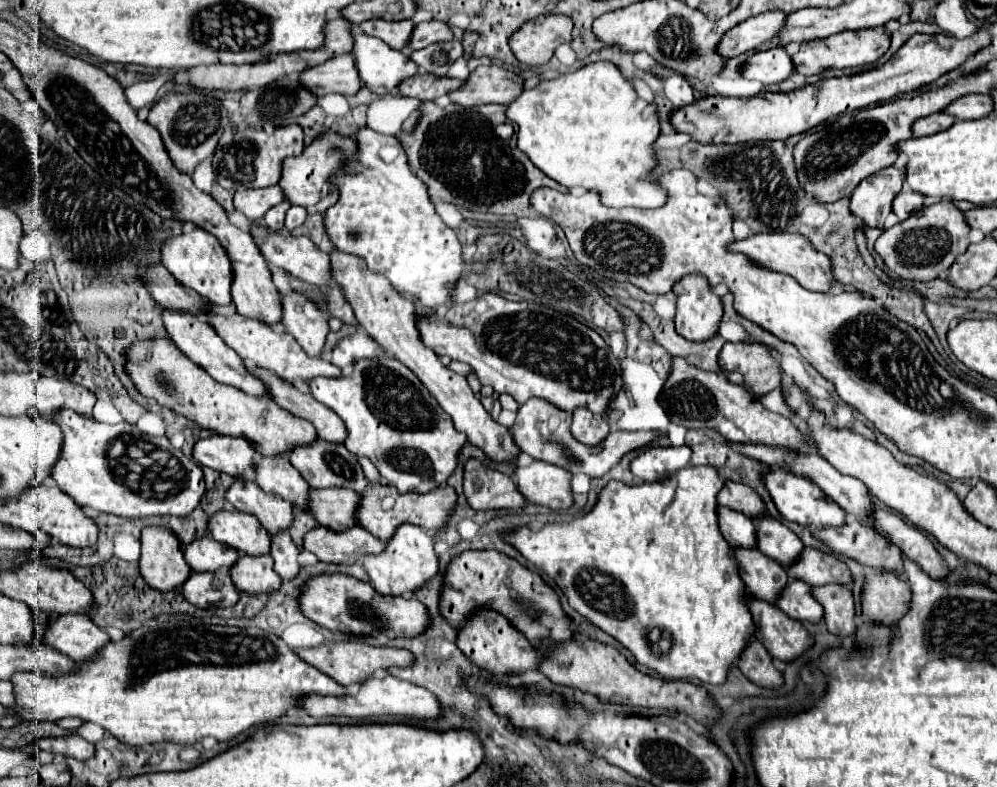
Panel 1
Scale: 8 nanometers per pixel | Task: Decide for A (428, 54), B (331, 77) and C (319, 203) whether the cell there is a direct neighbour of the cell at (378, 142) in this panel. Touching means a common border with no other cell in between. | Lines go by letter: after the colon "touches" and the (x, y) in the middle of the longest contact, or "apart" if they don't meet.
A: apart
B: apart
C: touches (341, 173)

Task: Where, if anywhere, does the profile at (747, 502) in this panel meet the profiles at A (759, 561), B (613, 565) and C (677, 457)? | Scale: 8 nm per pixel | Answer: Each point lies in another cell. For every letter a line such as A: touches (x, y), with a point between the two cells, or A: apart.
A: apart
B: touches (718, 491)
C: apart

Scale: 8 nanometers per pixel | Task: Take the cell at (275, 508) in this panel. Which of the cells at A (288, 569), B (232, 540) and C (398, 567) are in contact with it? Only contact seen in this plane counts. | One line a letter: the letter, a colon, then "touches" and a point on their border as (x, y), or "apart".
A: touches (280, 532)
B: touches (253, 517)
C: apart

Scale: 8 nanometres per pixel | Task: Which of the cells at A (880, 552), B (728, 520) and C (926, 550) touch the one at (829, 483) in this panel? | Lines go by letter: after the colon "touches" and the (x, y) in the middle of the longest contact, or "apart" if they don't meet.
A: touches (858, 522)
B: apart
C: touches (871, 516)

